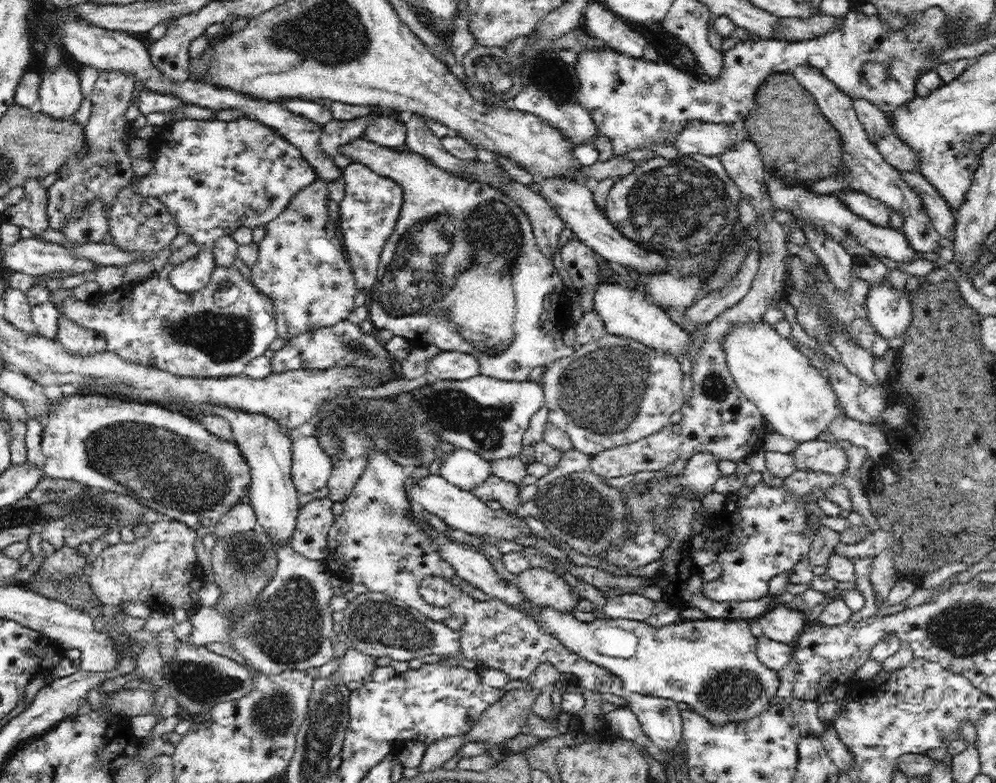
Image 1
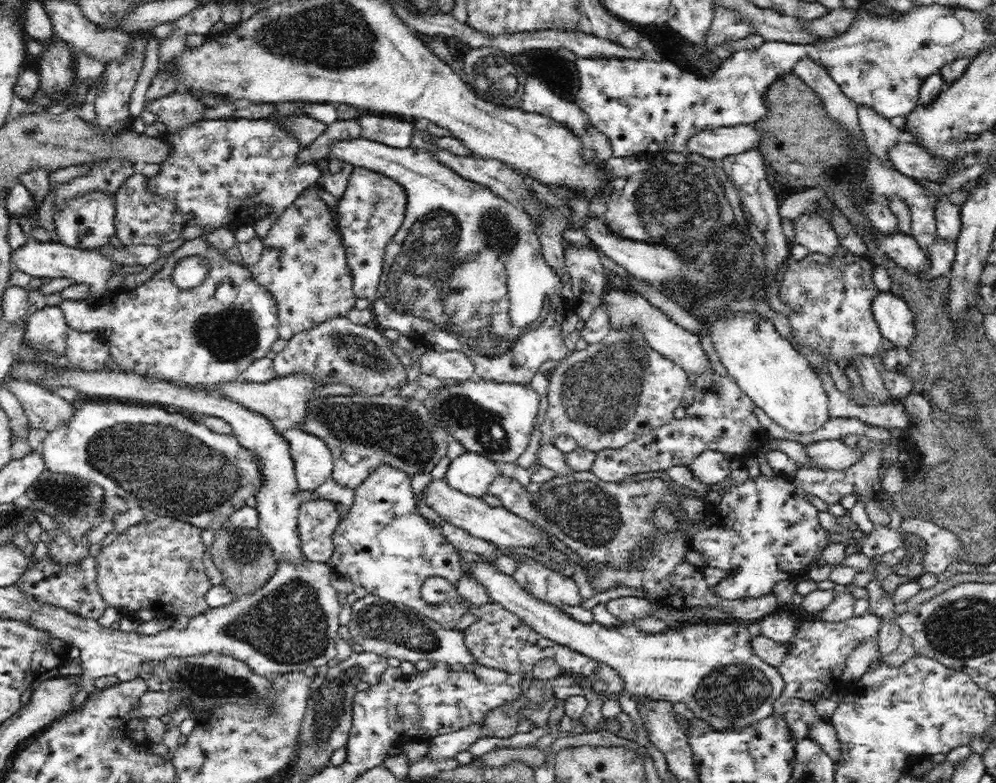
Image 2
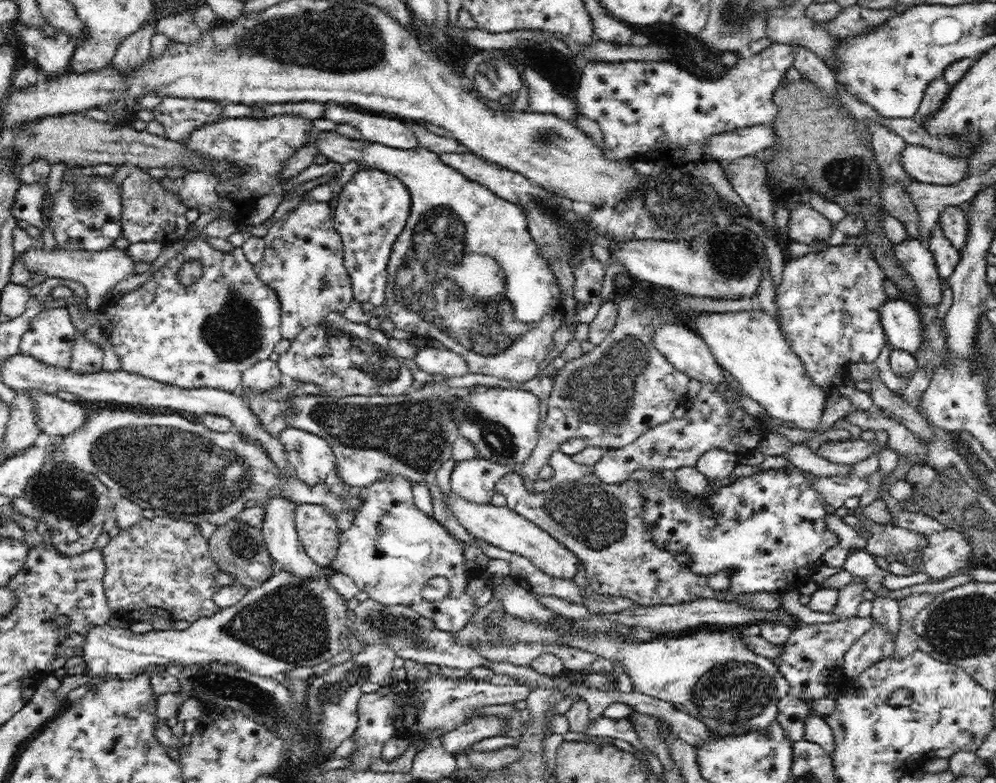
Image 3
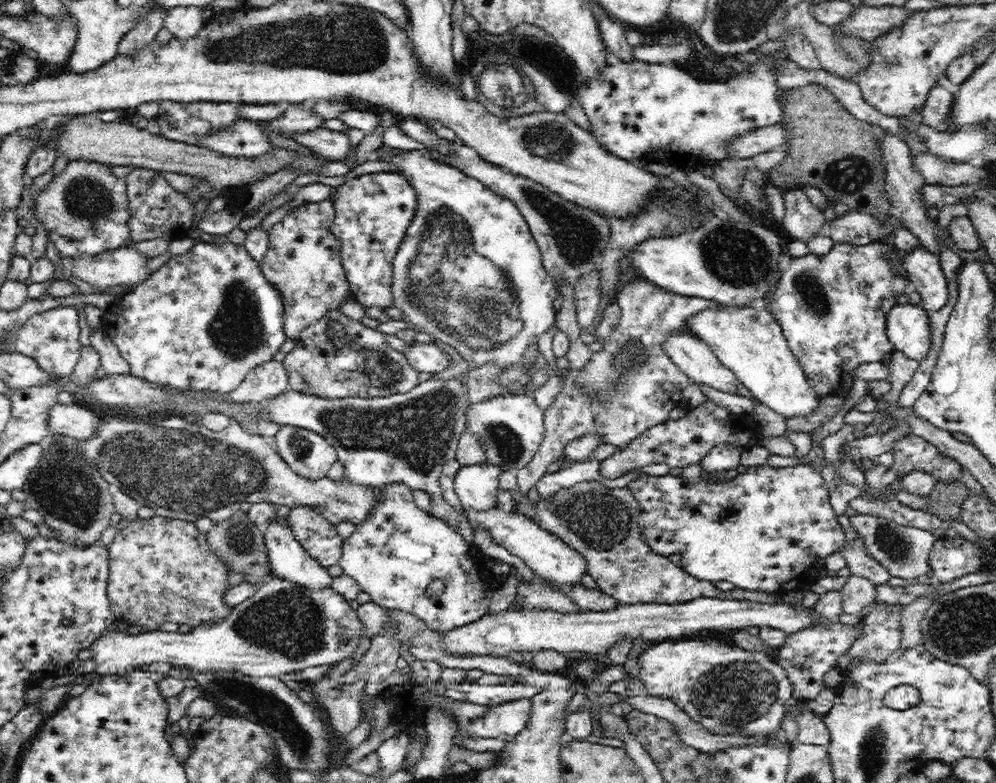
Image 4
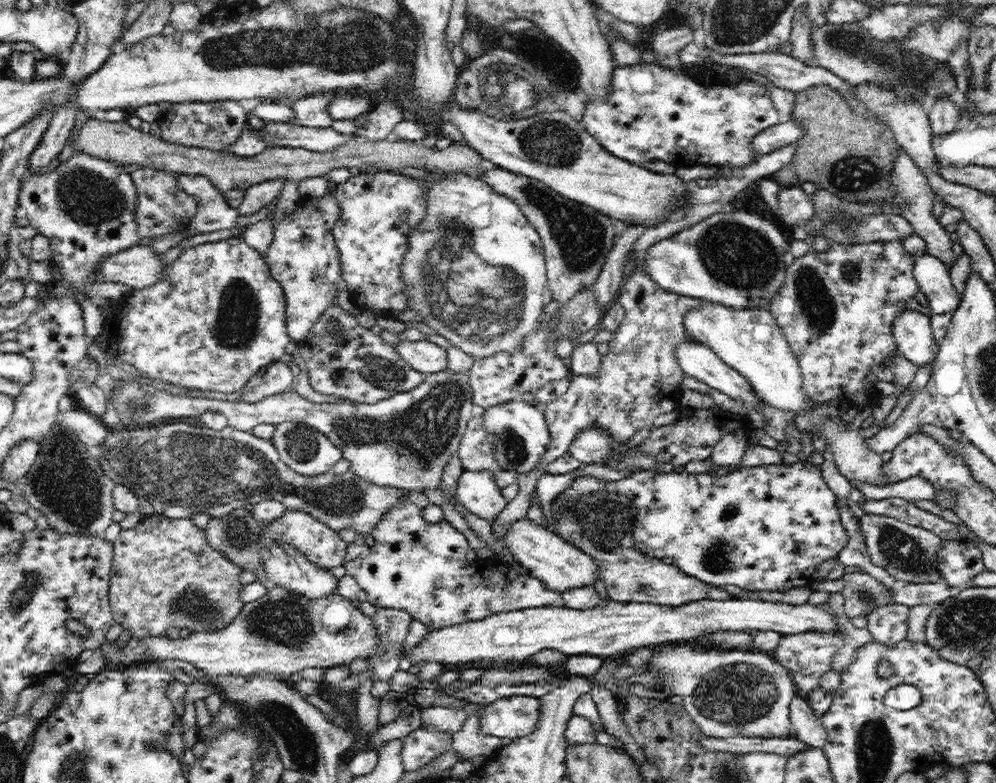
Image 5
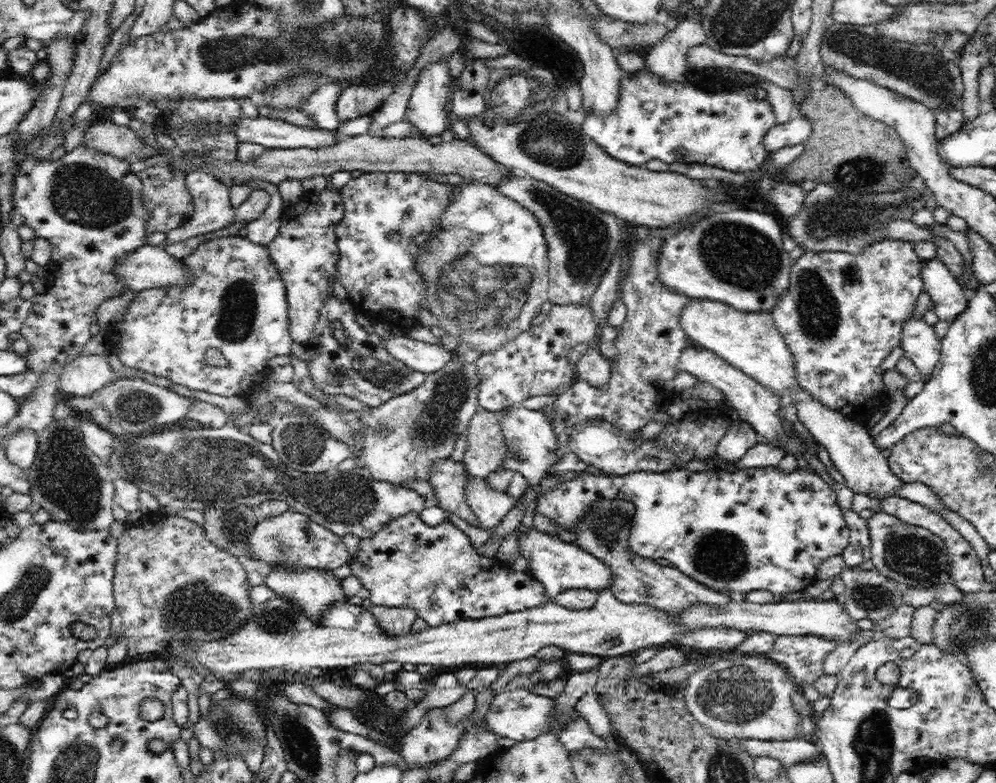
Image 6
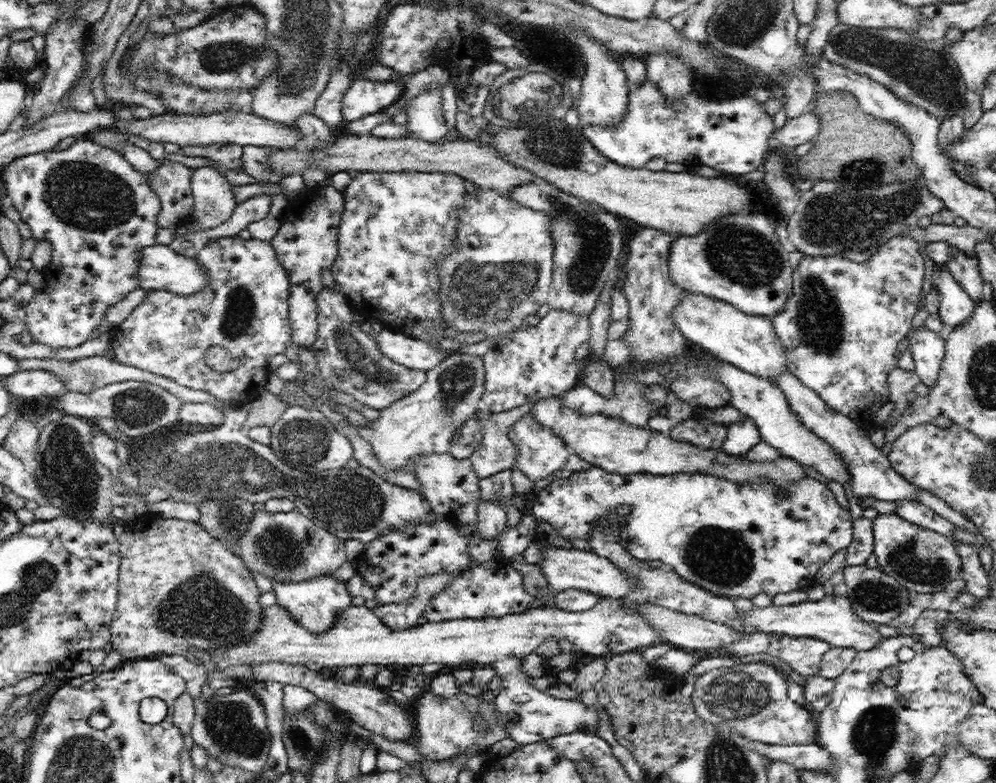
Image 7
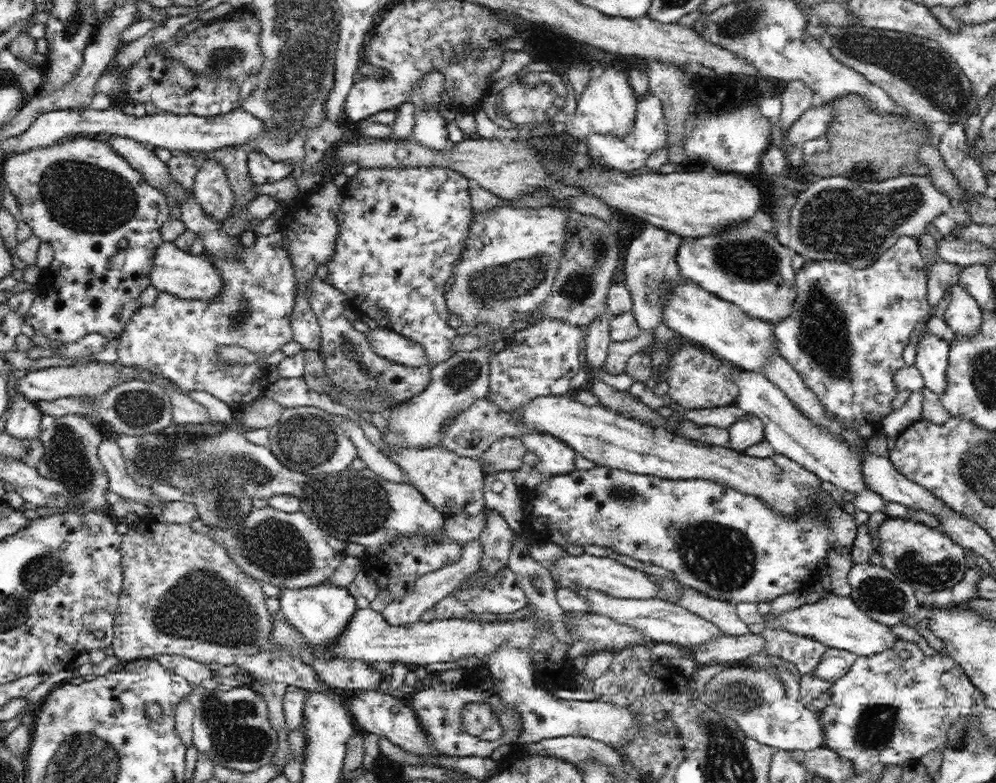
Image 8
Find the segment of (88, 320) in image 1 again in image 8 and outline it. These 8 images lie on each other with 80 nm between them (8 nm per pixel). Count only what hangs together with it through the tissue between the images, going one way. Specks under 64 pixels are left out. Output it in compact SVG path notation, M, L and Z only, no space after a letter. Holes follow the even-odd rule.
M278 230L272 234L258 234L253 246L245 248L243 258L246 262L242 266L227 264L223 260L214 261L224 270L224 281L228 281L227 295L224 296L223 303L205 305L197 303L196 300L181 300L162 291L152 306L140 308L124 330L119 353L116 354L117 361L126 367L139 364L149 368L156 374L167 376L178 388L186 392L208 392L229 406L256 402L270 382L266 373L262 372L267 359L273 358L274 354L280 354L283 346L293 340L291 318L301 290L296 262L291 255L291 241L287 239L286 232ZM230 345L245 347L259 355L259 362L252 365L238 364L230 360L226 362L220 350Z

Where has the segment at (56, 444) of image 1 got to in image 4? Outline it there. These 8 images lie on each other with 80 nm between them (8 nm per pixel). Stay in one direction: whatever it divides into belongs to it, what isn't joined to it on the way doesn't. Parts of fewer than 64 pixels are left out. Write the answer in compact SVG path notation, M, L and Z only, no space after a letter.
M178 416L166 420L144 422L126 421L114 417L105 418L99 428L99 435L84 442L83 452L87 459L95 464L102 476L110 483L117 484L140 502L154 509L154 514L171 519L190 520L206 516L214 522L226 520L234 512L241 511L244 504L256 504L270 501L284 510L296 507L308 507L318 513L326 523L335 527L340 522L350 522L356 528L362 527L378 511L379 504L387 499L383 487L371 484L358 484L344 474L340 480L331 480L327 474L316 479L296 474L278 454L273 441L262 435L250 434L240 425L230 424L224 430L216 432L204 426L188 424Z

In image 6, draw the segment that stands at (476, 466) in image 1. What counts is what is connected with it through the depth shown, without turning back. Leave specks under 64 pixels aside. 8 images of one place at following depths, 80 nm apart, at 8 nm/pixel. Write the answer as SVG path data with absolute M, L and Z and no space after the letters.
M472 479L469 482L469 487L467 488L467 499L474 511L474 514L477 518L477 525L487 530L488 532L492 532L494 534L495 530L503 523L504 517L516 507L521 507L526 504L534 502L537 494L529 487L524 495L521 497L514 498L507 493L494 492L486 485L484 485L483 479Z

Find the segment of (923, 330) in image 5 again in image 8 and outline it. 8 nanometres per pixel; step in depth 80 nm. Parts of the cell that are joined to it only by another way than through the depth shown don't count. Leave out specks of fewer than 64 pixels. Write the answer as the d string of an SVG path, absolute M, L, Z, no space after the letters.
M930 334L918 346L915 365L924 377L925 387L940 397L947 391L951 351L951 346L946 341Z

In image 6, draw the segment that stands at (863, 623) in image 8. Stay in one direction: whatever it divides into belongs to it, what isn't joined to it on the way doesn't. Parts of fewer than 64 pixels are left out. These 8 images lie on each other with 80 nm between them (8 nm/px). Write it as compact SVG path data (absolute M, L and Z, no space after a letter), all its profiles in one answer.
M832 597L829 600L805 598L798 601L778 601L770 604L754 604L744 601L743 603L731 602L731 606L720 614L713 614L704 607L696 607L694 611L682 613L687 624L723 624L741 631L748 629L757 632L769 632L771 635L800 636L812 635L830 639L835 645L855 643L854 640L862 632L860 622L854 620L847 610L845 600Z

